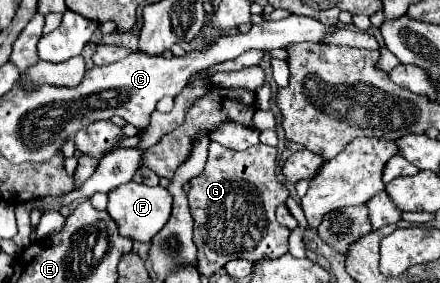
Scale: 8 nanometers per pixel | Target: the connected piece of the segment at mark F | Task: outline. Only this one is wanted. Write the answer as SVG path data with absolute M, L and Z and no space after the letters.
M125 183L115 187L109 193L109 205L107 205L107 213L115 219L119 233L125 237L131 237L133 241L141 241L141 243L149 243L151 237L155 233L161 231L161 227L167 223L169 215L171 215L171 205L173 205L173 197L171 193L157 185L157 187L149 187L149 185L139 185L139 183Z

